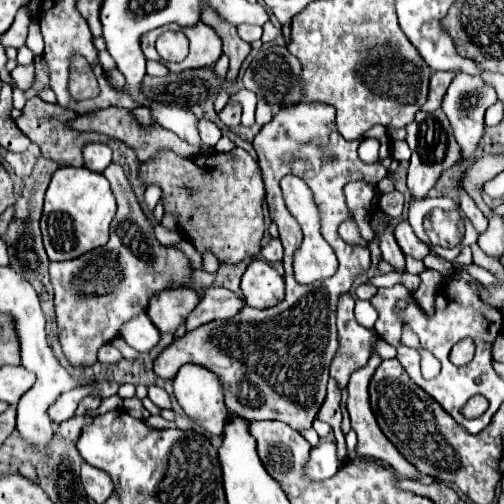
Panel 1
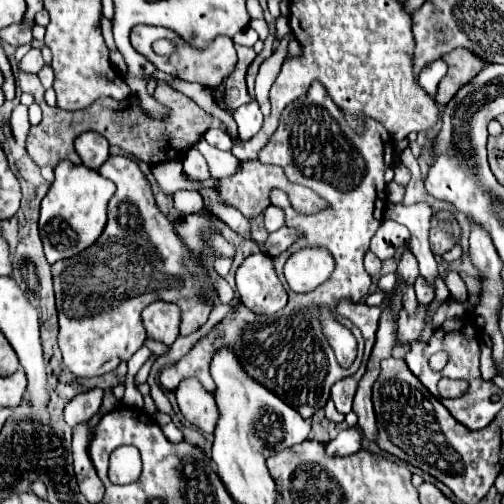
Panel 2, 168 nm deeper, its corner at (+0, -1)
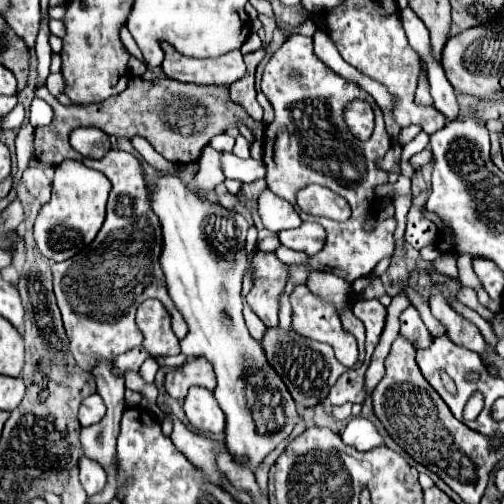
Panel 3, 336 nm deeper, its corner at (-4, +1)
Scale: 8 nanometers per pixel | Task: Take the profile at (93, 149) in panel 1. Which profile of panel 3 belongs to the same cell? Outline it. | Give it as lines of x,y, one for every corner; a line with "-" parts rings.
76,128
70,134
70,146
86,158
102,158
110,152
108,134
98,128

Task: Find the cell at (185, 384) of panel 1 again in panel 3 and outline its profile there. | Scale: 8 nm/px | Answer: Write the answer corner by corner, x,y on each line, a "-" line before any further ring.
190,388
186,400
184,400
184,412
190,420
190,424
202,432
202,434
222,434
224,432
224,412
220,412
220,406
216,404
216,398
206,388

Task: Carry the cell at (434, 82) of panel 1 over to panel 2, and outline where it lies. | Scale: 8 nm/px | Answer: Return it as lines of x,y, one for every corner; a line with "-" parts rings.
452,50
452,54
444,56
444,62
448,64
448,74
440,80
434,96
438,106
448,104
452,94
456,94
456,90
460,90
460,86
464,86
472,74
478,74
478,70
484,68
484,62
480,62
480,58
474,54
468,54
468,50

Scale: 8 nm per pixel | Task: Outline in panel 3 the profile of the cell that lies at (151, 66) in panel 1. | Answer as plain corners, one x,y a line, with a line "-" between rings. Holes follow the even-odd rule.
138,76
130,78
128,88
122,94
110,96
108,100
86,104
86,106
62,106
46,88
38,88
36,96
46,100
54,108
54,120
50,126
36,128
34,148
36,158
48,166
58,166
62,160
83,160
76,150
70,152
68,134
78,126
98,126
106,134
132,138
142,136
146,138
152,148
162,154
168,162
174,164
190,164
196,162
202,154
202,148
208,146
208,142
216,136
226,132
228,128
238,128
240,122
244,122
250,130
264,128
264,122
252,120
240,104
234,104
228,96
228,86
198,86
198,84
184,84
172,78
156,78
156,80
142,80
-
170,116
182,116
182,134
180,134
180,118

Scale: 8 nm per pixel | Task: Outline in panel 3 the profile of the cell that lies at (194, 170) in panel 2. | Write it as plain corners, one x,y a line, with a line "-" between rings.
206,146
200,160
198,160
198,164
200,164
200,170
194,178
194,188
202,196
206,196
210,190
214,190
224,180
222,168
220,168
220,152

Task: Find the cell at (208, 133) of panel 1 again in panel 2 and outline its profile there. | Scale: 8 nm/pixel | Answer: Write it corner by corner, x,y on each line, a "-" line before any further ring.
208,128
204,138
208,140
208,144
212,144
212,146
216,146
220,150
230,150
232,148
232,138
222,128

